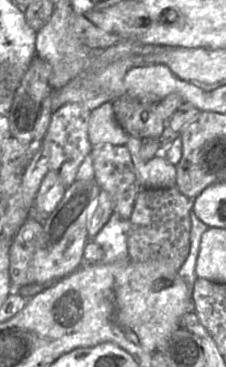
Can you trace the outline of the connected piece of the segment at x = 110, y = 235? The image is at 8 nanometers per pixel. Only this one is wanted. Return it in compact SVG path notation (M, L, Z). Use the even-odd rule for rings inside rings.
M113 212L105 225L89 241L100 245L104 252L104 261L112 263L117 257L130 258L127 245L129 230L130 221Z

